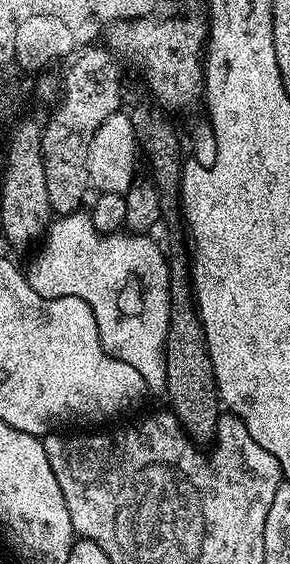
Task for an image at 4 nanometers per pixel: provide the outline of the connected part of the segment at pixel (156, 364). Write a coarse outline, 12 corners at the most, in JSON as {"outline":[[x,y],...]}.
{"outline":[[52,219],[26,265],[101,346],[165,386],[171,279],[147,234]]}

